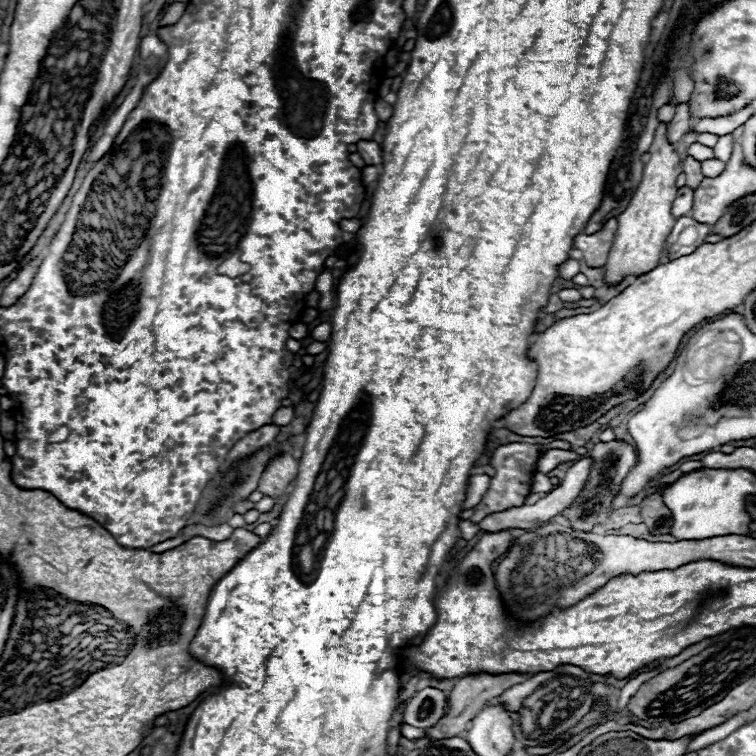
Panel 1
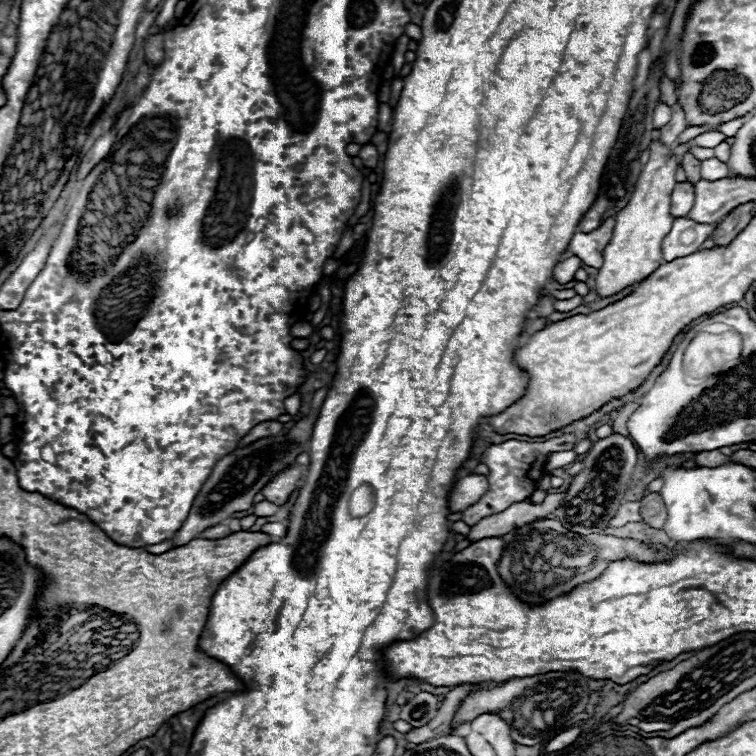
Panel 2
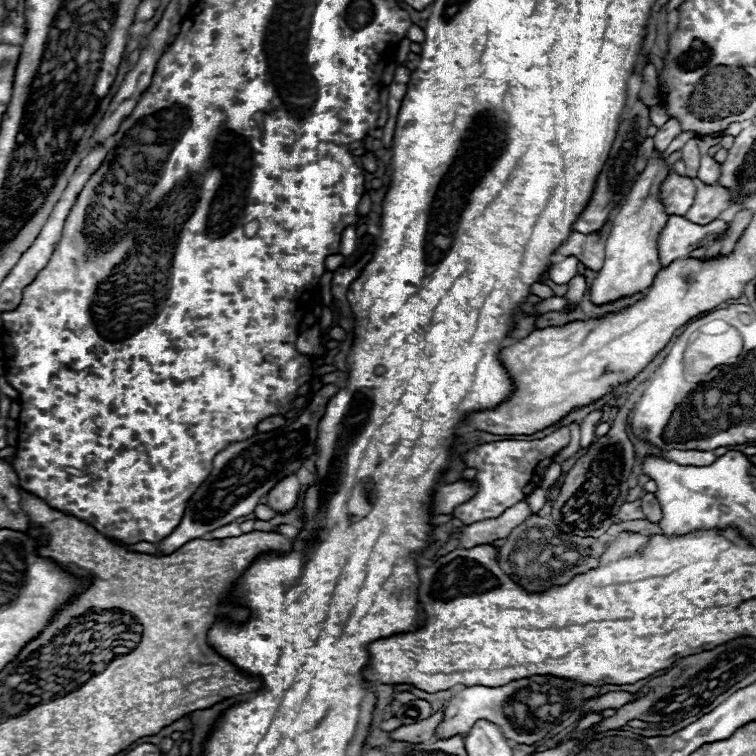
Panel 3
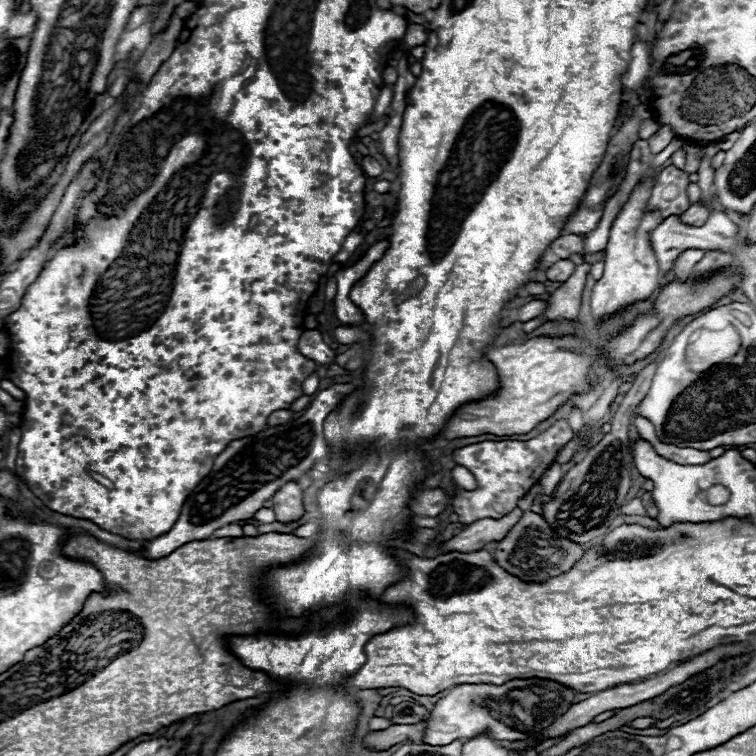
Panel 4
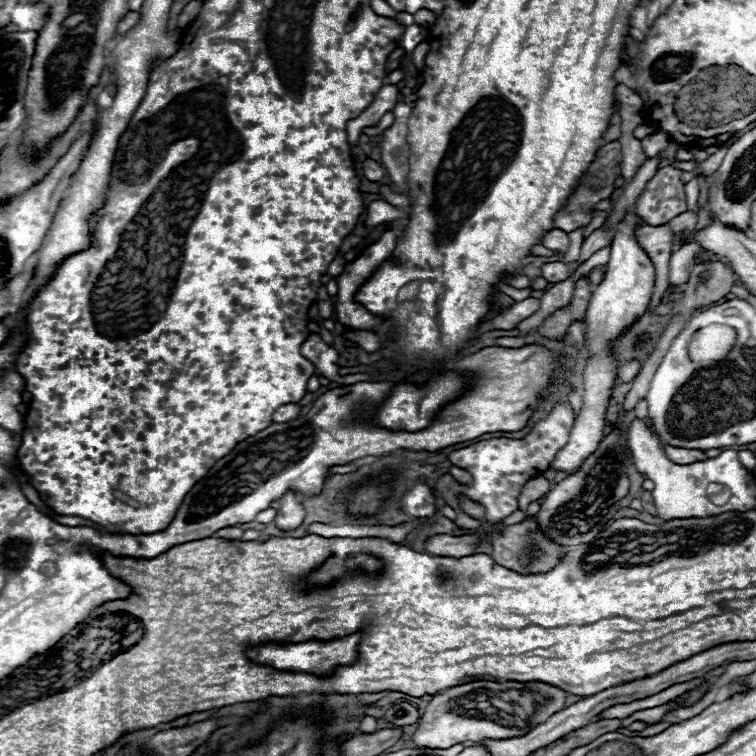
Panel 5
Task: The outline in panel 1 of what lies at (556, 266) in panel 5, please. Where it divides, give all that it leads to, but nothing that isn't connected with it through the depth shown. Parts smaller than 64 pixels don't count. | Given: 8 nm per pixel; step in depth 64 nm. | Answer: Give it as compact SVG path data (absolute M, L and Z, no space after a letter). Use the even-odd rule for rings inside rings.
M576 258L566 260L566 262L558 268L558 276L560 276L562 280L572 280L578 272L580 272L580 262L578 262Z

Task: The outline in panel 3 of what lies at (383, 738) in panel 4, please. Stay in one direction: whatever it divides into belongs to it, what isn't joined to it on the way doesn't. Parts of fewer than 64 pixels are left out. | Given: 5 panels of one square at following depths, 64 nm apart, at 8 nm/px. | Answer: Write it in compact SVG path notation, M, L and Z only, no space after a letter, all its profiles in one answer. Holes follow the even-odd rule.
M436 712L434 716L430 716L430 718L426 718L426 720L418 722L418 724L400 726L400 728L390 732L390 740L402 740L402 742L412 742L412 744L428 742L440 720L442 720L442 712Z

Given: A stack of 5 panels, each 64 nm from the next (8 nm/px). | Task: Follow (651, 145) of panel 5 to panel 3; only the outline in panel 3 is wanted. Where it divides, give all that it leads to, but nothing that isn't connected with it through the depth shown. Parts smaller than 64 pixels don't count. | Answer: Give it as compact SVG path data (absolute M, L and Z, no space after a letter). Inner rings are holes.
M668 120L664 126L658 128L658 134L654 136L654 150L662 152L668 148L668 144L682 132L678 120Z

